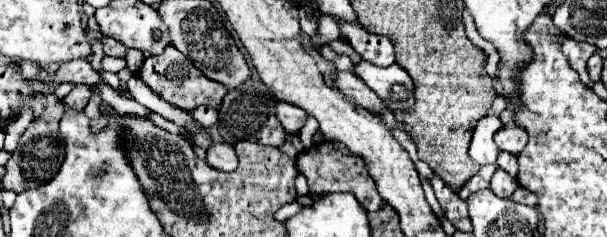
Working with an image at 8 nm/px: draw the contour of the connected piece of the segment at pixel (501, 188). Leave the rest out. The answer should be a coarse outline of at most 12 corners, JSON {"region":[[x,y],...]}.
{"region":[[501,167],[493,173],[491,189],[499,197],[511,197],[517,179]]}

